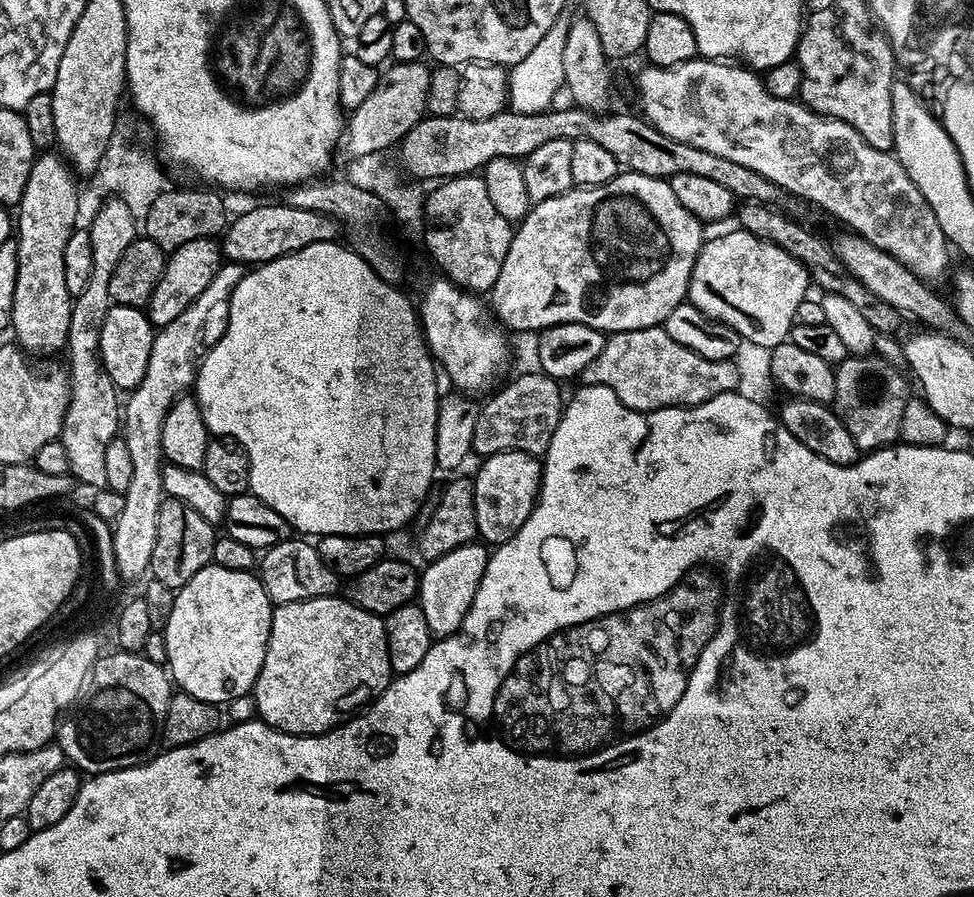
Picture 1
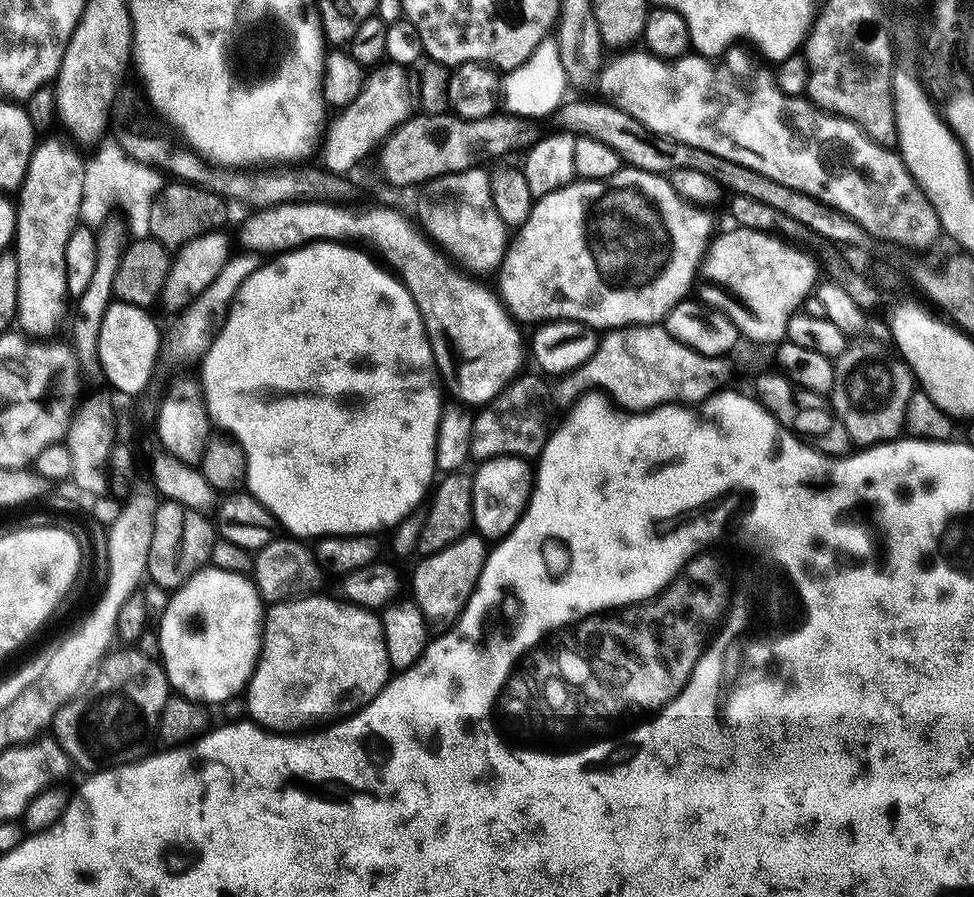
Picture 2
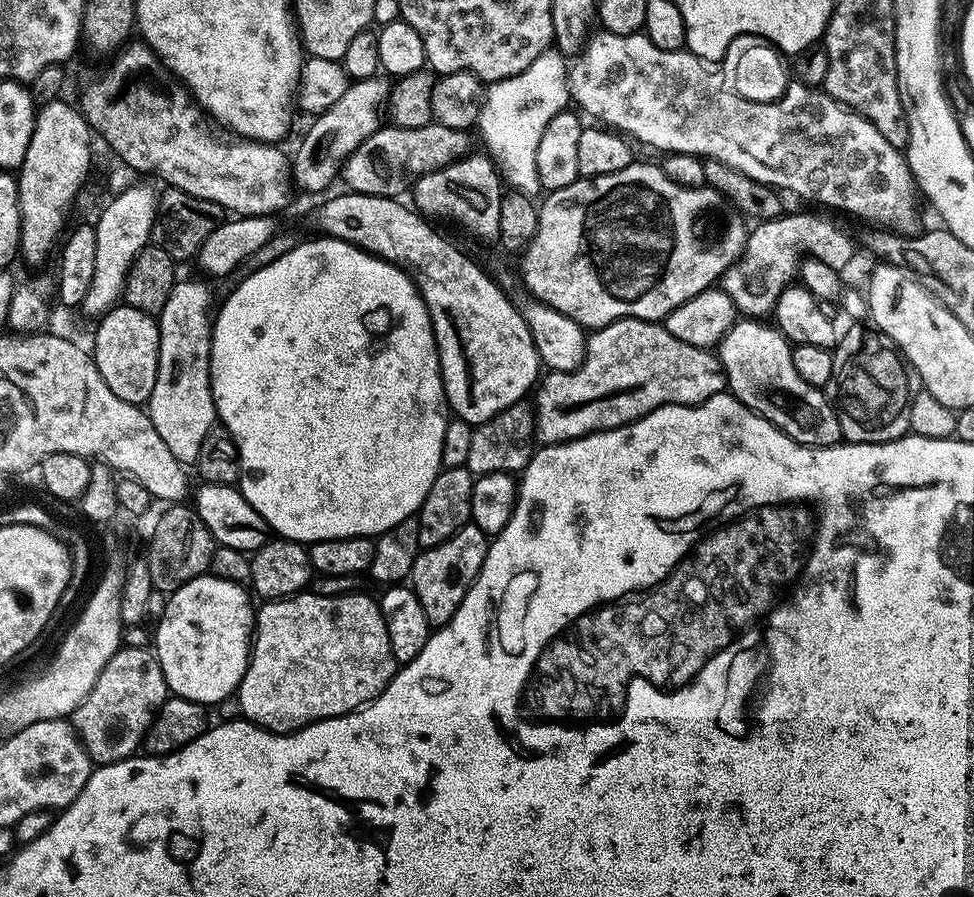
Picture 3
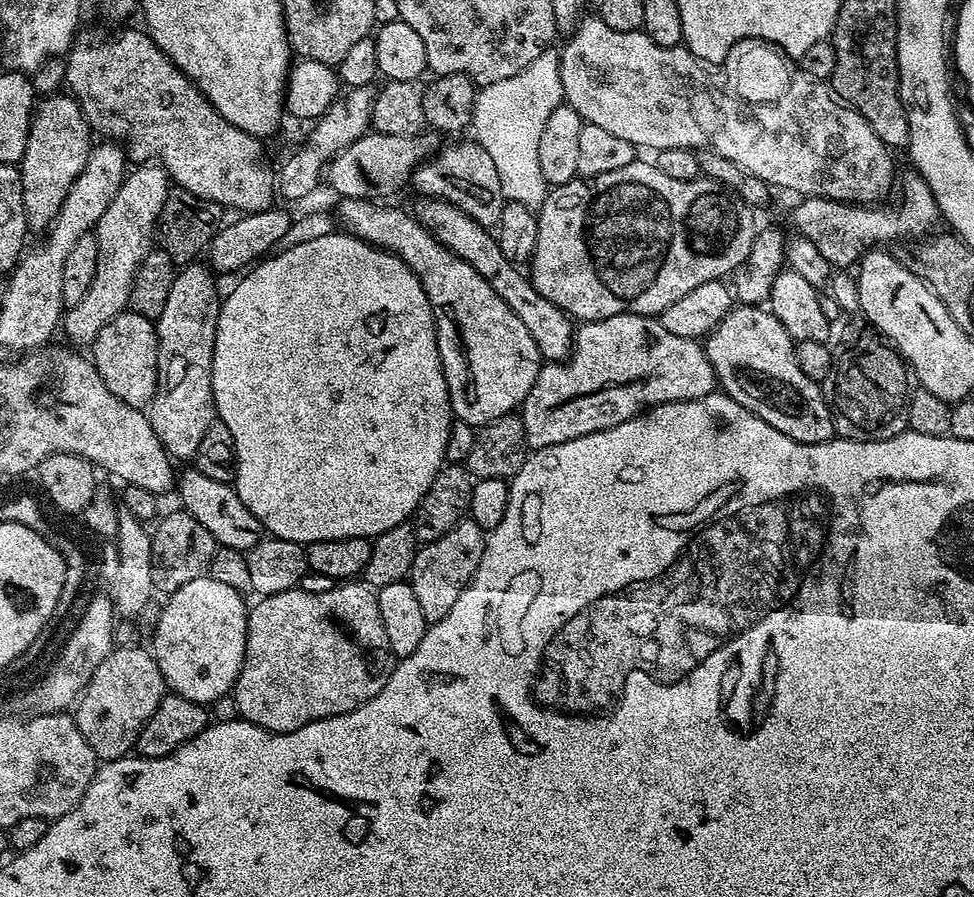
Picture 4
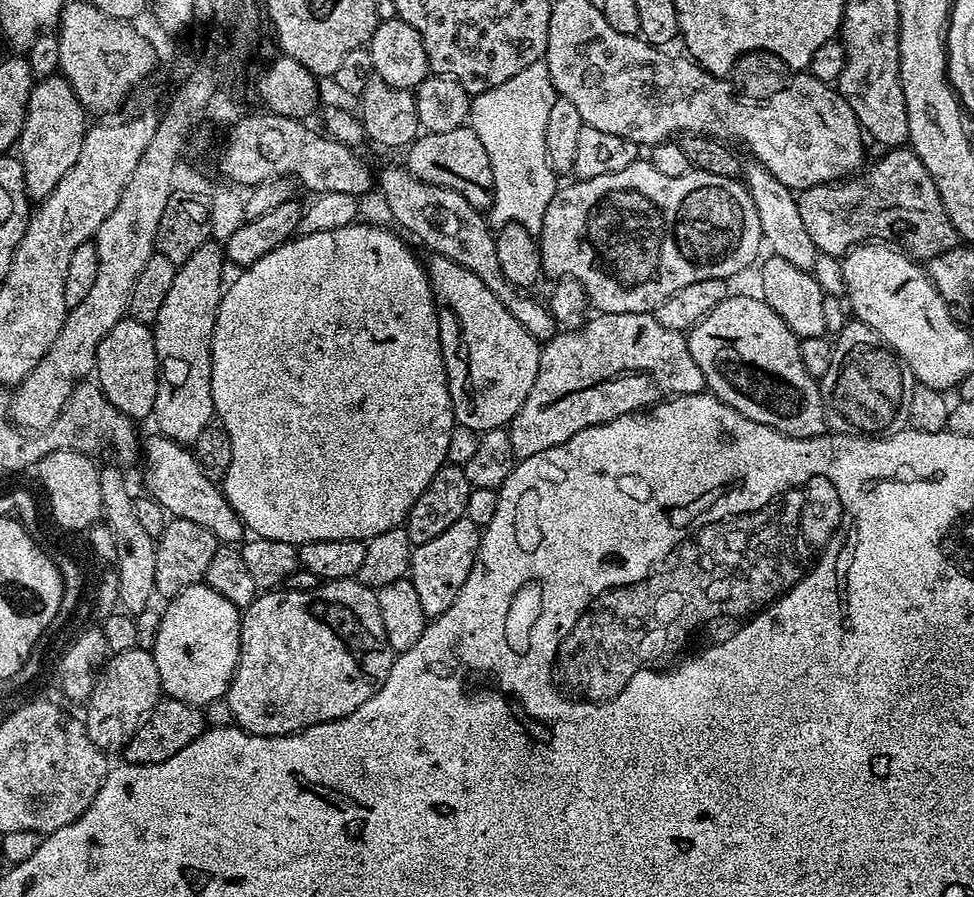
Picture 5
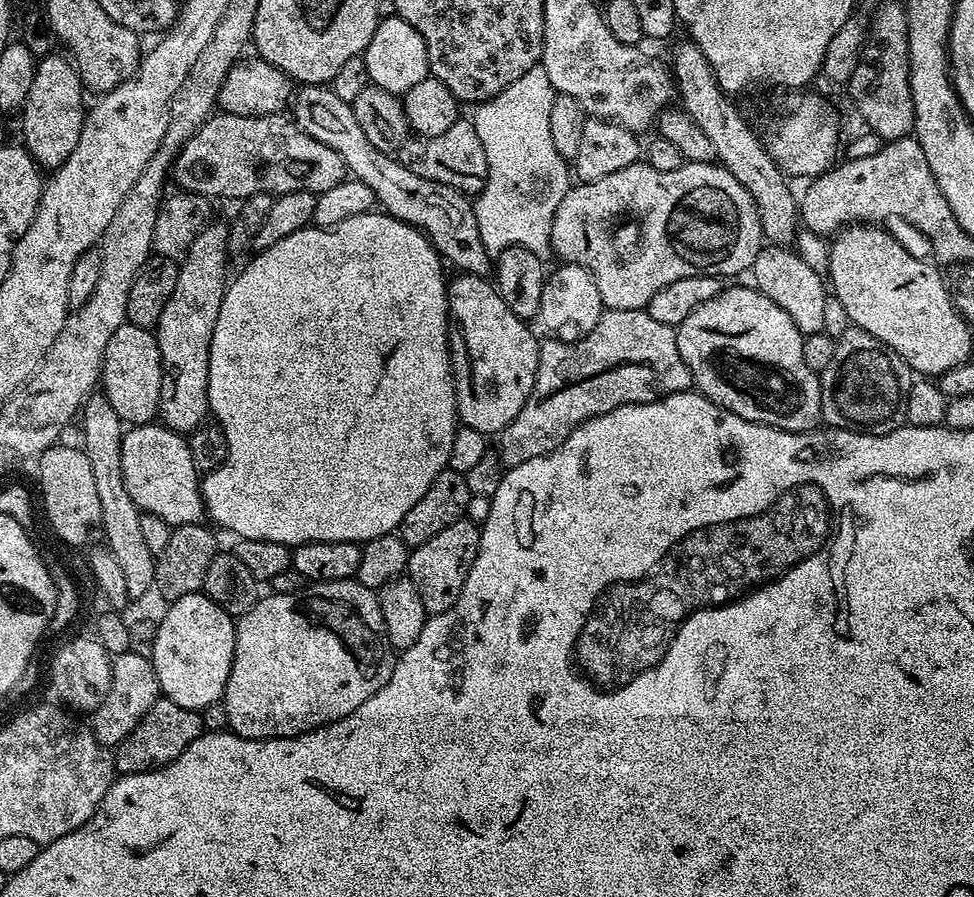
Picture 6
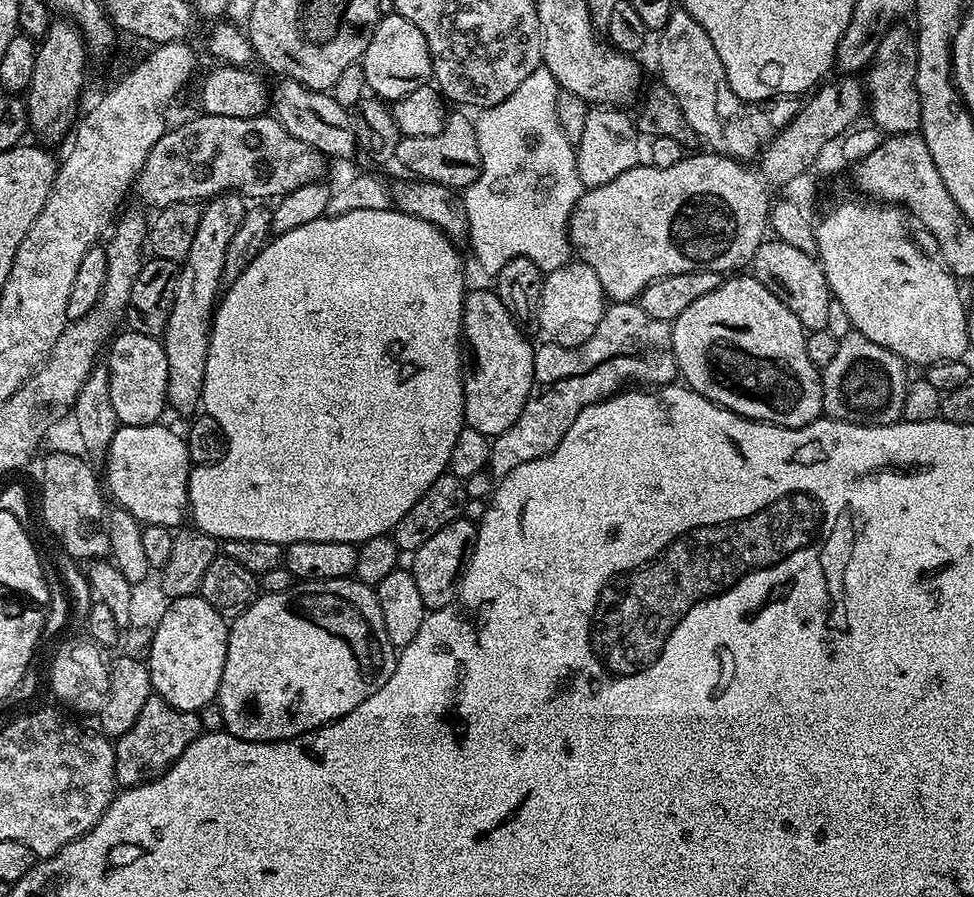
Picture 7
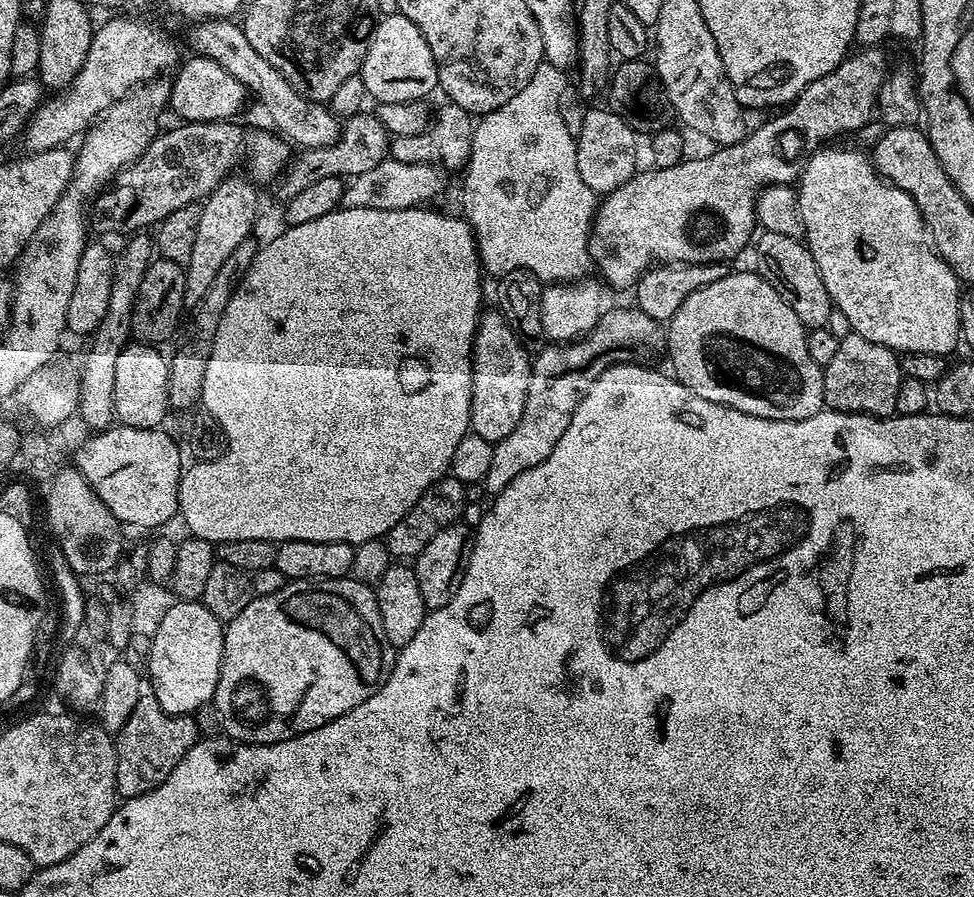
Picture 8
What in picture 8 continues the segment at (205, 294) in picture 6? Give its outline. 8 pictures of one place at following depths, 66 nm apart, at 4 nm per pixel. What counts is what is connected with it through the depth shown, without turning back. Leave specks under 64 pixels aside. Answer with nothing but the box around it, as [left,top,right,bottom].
[184,174,256,306]

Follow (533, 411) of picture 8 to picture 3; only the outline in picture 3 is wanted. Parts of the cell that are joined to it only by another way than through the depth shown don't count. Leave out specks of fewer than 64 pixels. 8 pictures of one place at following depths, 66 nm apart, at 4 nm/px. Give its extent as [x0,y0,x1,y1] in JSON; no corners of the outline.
[534,320,728,446]

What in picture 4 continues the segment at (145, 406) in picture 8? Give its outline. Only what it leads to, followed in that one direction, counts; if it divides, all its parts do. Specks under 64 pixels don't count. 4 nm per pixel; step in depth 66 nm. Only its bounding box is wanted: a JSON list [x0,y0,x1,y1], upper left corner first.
[90,310,159,409]

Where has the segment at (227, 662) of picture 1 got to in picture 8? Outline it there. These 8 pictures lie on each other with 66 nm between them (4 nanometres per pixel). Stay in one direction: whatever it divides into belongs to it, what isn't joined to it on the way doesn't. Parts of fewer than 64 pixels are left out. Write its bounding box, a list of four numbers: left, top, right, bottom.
[146,600,225,716]

